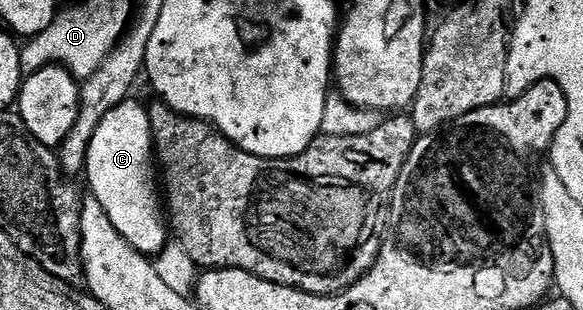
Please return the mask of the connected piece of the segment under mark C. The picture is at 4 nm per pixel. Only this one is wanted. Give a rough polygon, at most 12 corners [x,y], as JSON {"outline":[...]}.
{"outline":[[122,101],[89,143],[90,196],[139,253],[169,240],[151,114]]}

